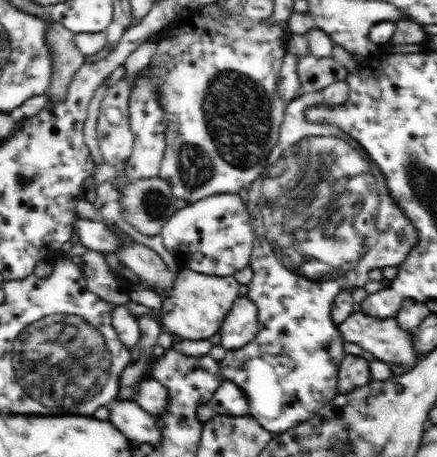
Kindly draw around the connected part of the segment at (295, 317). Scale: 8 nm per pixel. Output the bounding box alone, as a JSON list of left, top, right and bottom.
[219,80,419,432]

